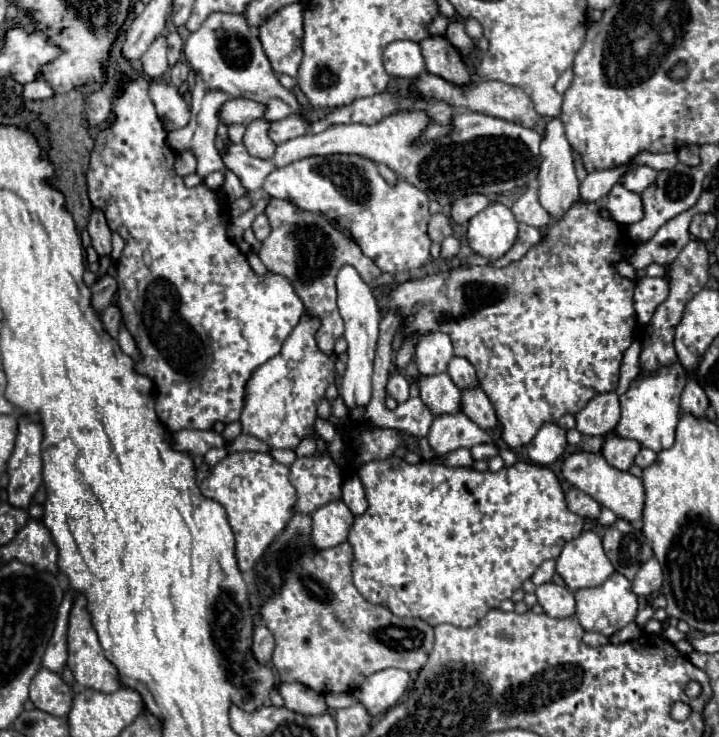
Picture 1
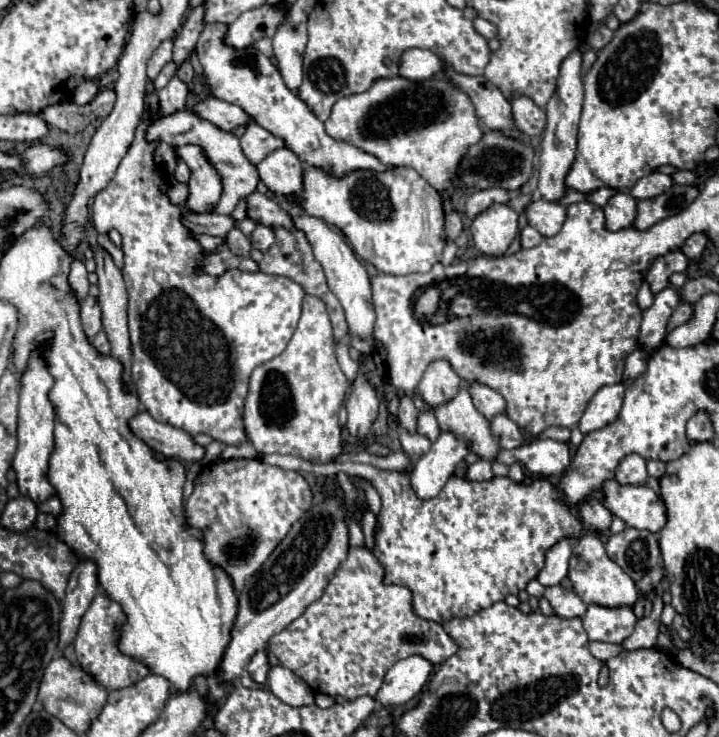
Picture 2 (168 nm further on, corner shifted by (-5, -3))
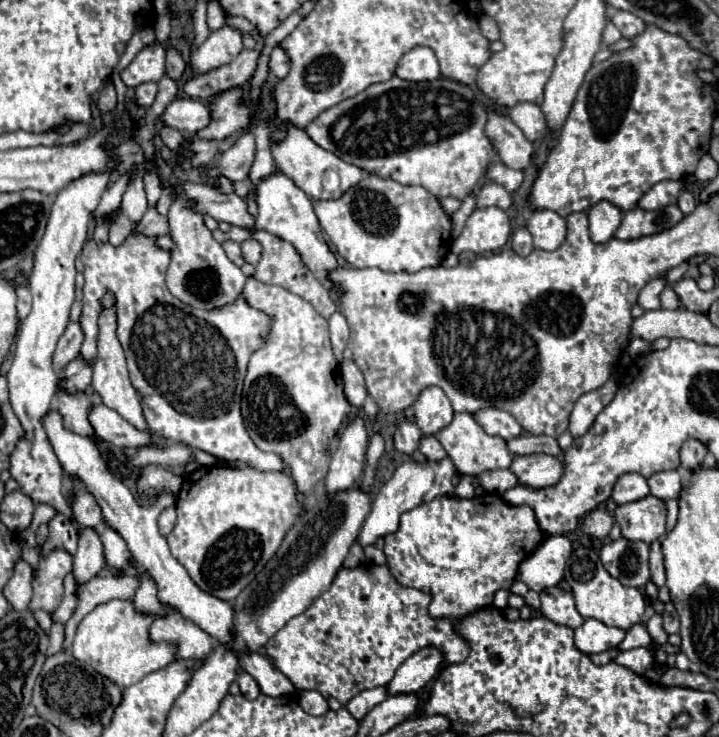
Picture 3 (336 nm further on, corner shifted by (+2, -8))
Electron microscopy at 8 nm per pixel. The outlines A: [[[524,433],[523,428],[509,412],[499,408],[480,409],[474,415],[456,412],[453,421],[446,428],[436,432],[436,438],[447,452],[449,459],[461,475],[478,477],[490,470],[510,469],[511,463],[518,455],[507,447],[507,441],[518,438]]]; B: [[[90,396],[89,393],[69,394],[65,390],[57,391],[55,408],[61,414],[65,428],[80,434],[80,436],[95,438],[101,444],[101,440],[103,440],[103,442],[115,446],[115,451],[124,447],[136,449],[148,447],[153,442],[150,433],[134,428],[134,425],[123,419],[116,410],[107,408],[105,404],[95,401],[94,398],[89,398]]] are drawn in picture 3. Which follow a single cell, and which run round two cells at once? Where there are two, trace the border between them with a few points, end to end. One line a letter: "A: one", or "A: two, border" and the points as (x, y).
A: two, border (474, 415), (474, 420), (488, 433), (498, 435), (506, 441)
B: two, border (95, 401), (90, 406), (86, 416), (93, 430), (94, 437)

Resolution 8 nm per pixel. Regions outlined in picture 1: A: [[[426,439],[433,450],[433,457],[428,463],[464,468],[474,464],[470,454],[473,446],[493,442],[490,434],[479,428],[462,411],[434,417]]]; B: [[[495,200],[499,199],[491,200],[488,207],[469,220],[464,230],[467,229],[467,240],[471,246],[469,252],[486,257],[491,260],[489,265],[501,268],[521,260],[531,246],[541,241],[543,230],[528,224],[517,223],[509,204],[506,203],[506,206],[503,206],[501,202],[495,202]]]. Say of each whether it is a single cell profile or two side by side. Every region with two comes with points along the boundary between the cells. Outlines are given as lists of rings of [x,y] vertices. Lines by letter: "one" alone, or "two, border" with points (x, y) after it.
A: two, border (469, 449), (467, 447), (459, 447), (450, 451), (443, 458), (443, 462)
B: two, border (518, 223), (517, 235), (512, 246), (503, 255), (491, 260)

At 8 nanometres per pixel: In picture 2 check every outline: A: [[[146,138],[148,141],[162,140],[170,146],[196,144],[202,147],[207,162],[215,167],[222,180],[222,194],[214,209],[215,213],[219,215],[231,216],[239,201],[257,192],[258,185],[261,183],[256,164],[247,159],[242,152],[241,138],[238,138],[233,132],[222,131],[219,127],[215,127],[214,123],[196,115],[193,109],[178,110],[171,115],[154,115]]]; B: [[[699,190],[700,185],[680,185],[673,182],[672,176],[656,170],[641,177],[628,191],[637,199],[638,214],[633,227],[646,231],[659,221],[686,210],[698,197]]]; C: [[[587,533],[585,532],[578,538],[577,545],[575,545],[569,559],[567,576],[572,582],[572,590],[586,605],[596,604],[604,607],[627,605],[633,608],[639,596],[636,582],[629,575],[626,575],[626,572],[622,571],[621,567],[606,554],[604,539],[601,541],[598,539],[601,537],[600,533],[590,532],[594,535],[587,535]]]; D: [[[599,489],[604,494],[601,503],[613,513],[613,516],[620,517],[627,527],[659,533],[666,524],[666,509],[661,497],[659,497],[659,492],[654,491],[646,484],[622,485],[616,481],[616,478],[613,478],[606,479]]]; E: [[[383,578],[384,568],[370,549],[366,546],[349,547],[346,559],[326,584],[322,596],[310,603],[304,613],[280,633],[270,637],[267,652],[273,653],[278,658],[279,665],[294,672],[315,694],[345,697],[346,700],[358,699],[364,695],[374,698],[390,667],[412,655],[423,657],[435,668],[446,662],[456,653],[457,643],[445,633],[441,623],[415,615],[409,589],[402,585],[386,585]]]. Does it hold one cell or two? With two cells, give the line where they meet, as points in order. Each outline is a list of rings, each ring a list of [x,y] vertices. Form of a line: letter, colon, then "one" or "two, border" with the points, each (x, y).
A: one
B: two, border (673, 182), (666, 190), (659, 194), (637, 200)
C: one
D: one
E: one

